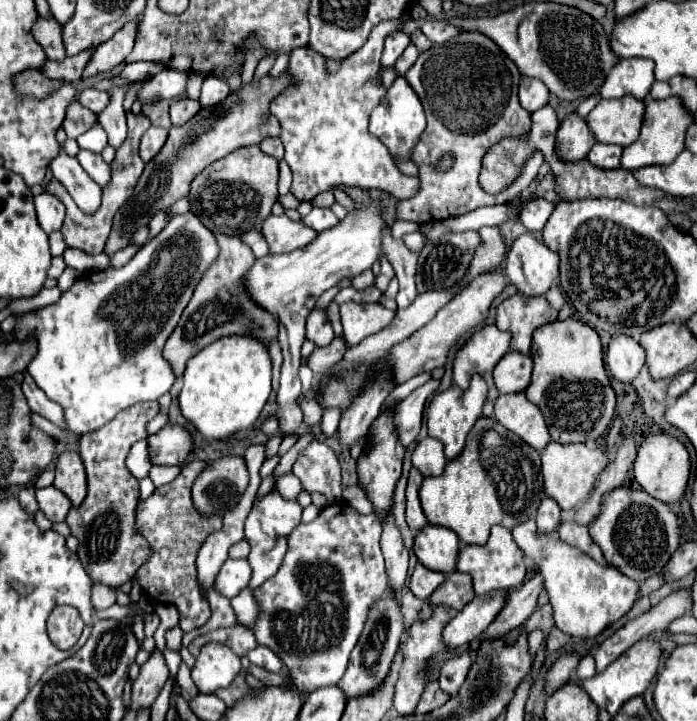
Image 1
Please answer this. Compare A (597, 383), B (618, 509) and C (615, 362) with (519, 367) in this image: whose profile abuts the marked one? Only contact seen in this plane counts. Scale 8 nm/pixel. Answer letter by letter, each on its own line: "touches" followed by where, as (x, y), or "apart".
A: touches (531, 372)
B: apart
C: apart

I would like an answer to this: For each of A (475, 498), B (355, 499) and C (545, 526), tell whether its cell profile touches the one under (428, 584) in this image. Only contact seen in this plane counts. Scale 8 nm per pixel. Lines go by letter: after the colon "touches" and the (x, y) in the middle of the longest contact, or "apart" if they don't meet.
A: apart
B: apart
C: apart

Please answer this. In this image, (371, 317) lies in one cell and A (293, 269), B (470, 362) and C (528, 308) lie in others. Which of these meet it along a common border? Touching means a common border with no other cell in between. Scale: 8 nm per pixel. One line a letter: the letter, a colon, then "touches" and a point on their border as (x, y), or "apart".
A: apart
B: apart
C: apart

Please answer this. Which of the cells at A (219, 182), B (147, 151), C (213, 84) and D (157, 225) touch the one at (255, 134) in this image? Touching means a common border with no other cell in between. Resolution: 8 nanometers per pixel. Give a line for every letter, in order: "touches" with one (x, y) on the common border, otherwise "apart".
A: touches (217, 160)
B: touches (160, 148)
C: touches (218, 102)
D: touches (154, 214)

